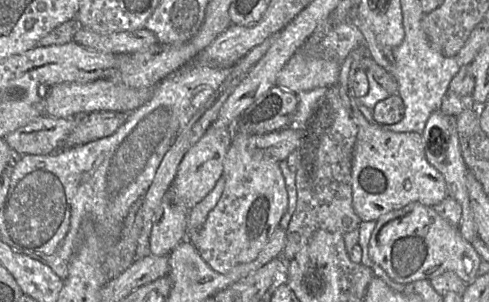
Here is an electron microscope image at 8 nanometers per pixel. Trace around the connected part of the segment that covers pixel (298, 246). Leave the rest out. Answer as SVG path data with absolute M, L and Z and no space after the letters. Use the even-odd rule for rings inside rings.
M366 47L356 48L341 63L338 82L327 88L303 124L290 124L300 133L299 146L284 162L295 172L296 209L286 228L286 243L282 256L291 261L311 240L317 230L347 234L358 228L361 219L353 208L352 160L358 126L349 105L350 84L360 68L360 61L369 57Z

